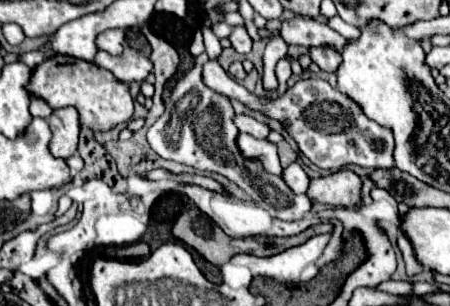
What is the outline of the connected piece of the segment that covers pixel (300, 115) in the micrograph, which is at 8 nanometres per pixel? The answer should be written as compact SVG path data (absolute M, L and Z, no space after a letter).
M208 61L202 71L204 83L230 97L238 99L242 105L246 105L252 111L260 111L262 115L280 121L286 133L296 141L300 153L308 157L316 167L340 171L346 165L360 165L368 169L378 167L394 167L394 135L388 127L382 127L368 119L364 111L354 103L348 95L342 95L338 89L334 89L324 79L300 79L296 85L288 87L282 95L266 93L264 97L250 93L244 85L230 79L228 73L220 67L218 61Z

